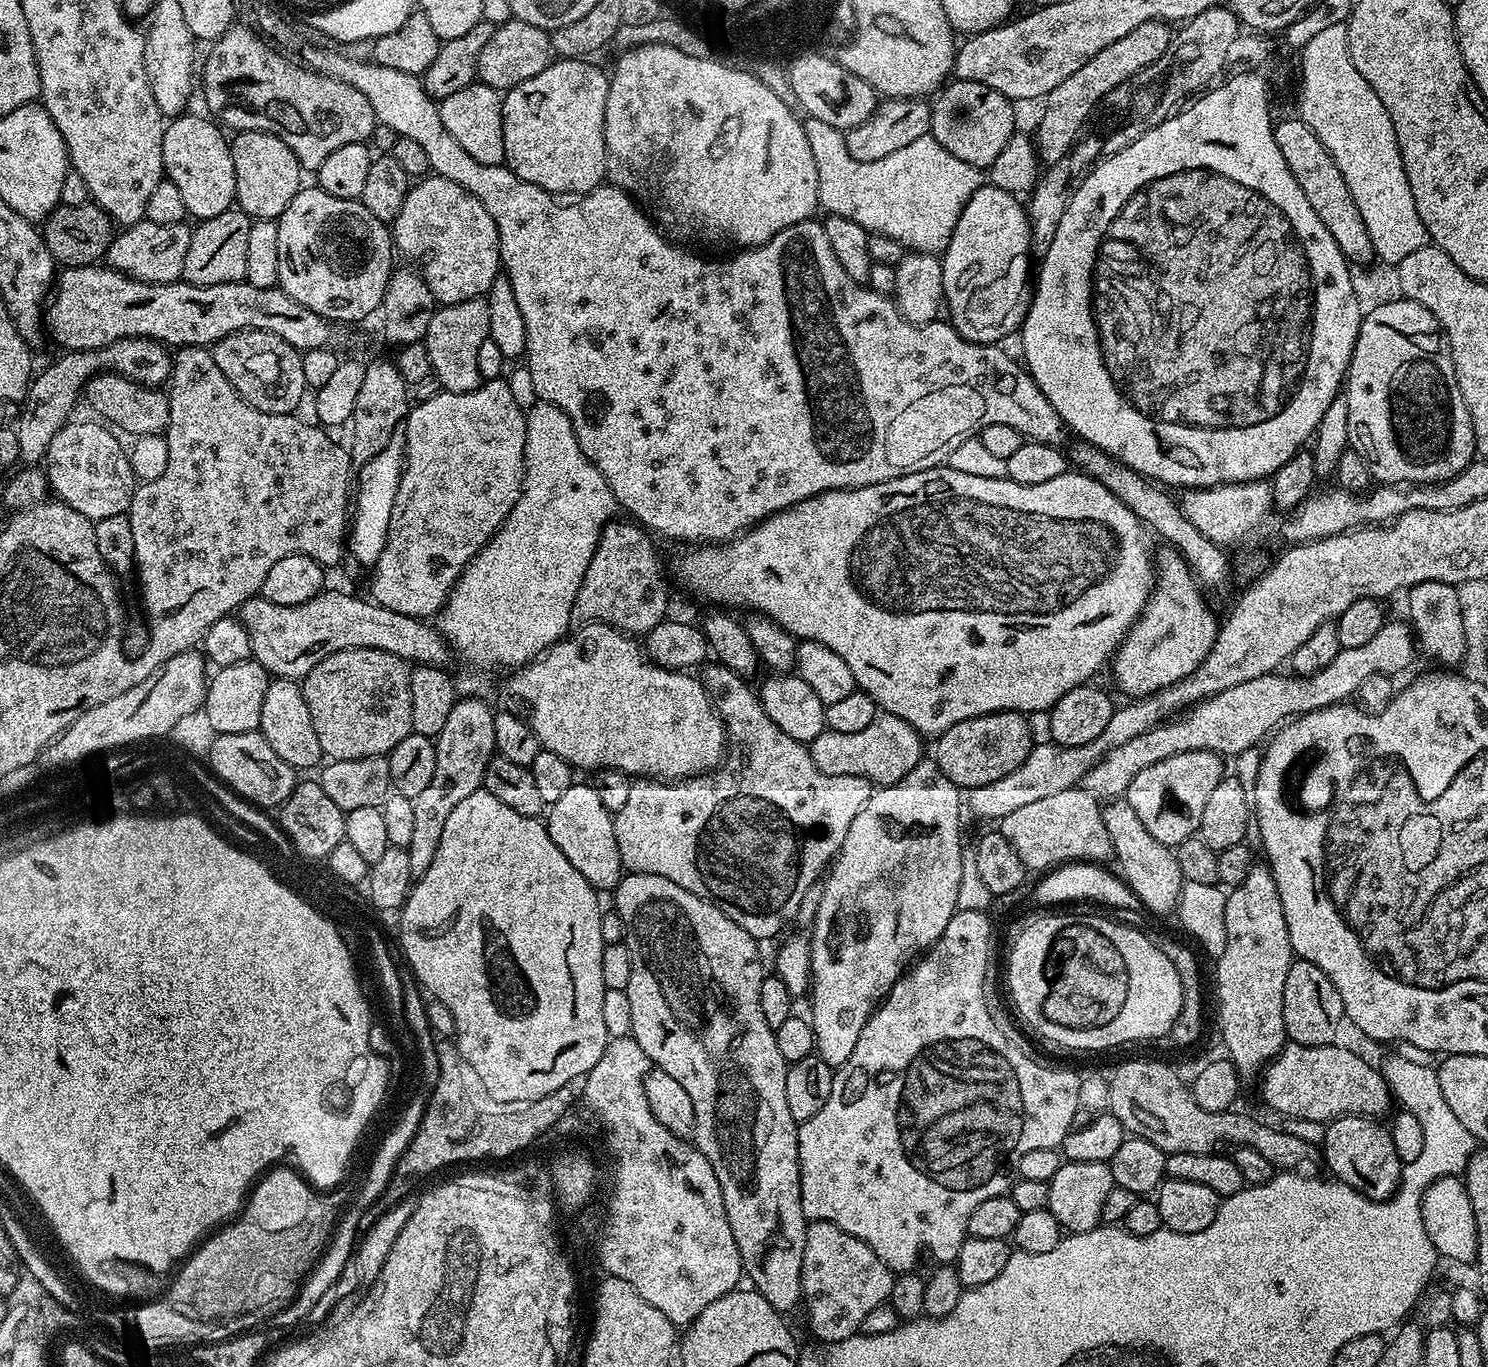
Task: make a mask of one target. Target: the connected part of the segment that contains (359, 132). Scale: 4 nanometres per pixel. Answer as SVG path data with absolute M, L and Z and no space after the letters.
M239 26L229 28L226 35L209 47L212 49L209 50L208 57L205 60L203 57L202 60L204 104L225 129L232 128L233 133L269 132L282 138L282 142L286 142L286 146L294 150L294 158L298 158L300 167L304 170L322 166L322 162L326 162L326 158L330 158L330 154L334 154L334 150L339 150L341 146L371 141L372 131L378 121L374 110L370 110L370 102L366 102L363 94L358 94L358 90L329 76L317 76L303 66L295 68L288 64L282 53L267 48L263 39L256 40L257 33L253 32Z

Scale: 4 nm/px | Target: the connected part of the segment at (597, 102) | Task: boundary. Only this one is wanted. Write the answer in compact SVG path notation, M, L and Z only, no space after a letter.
M588 58L553 59L542 74L503 93L504 158L518 178L553 194L587 194L605 183L604 115L610 76L592 63Z

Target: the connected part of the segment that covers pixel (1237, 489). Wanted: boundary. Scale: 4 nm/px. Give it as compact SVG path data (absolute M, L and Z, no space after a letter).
M1267 479L1247 480L1241 484L1219 484L1213 488L1190 488L1178 496L1180 508L1210 538L1210 542L1221 546L1240 544L1255 532L1264 532L1272 524L1274 501L1272 485Z

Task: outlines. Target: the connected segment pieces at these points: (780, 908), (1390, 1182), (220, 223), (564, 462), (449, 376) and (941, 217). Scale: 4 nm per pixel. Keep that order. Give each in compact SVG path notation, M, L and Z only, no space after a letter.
M715 662L705 663L702 671L704 671L704 676L702 675L704 689L708 691L708 697L712 699L712 705L715 706L720 720L724 723L726 737L724 759L712 771L702 772L698 776L688 776L684 780L661 782L655 778L637 779L633 783L622 810L618 810L613 815L614 838L618 842L620 863L628 872L658 874L662 878L670 878L670 882L674 882L674 886L682 886L682 890L690 890L690 894L698 894L698 898L718 906L718 910L722 910L722 914L726 914L730 918L734 918L734 922L738 922L738 926L742 926L742 930L746 930L746 934L755 936L757 941L765 942L764 940L770 939L771 936L778 935L783 930L784 923L795 917L802 894L809 889L811 883L818 880L821 875L819 872L823 873L833 863L842 842L846 842L846 830L850 830L850 822L854 822L854 818L858 818L858 810L862 810L862 806L866 806L866 802L872 797L874 785L864 776L822 774L822 770L818 770L818 766L814 766L812 756L808 753L808 744L790 738L790 734L782 734L782 730L778 730L778 726L774 726L770 714L766 714L766 710L762 706L757 689L751 688L748 685L751 683L745 677L734 674L734 670Z
M1340 1116L1325 1130L1324 1160L1335 1179L1371 1200L1388 1200L1400 1187L1402 1165L1394 1150L1391 1131L1371 1116Z
M229 210L214 218L199 221L192 228L186 262L182 262L183 283L198 286L241 283L246 274L246 245L252 222L251 216L239 210Z
M536 402L532 409L527 409L524 421L524 485L518 502L514 502L514 510L510 510L500 529L488 539L488 545L464 568L438 613L438 627L449 649L455 655L457 652L465 656L480 672L523 668L537 656L543 656L551 644L569 635L578 586L586 574L586 566L590 566L590 558L594 558L602 530L618 512L606 478L582 454L574 426L561 408Z
M476 297L466 302L443 305L433 313L430 326L427 327L427 334L423 344L430 358L432 373L435 380L440 382L439 387L450 393L469 393L470 390L479 388L483 383L483 376L478 371L478 349L482 342L488 339L489 334L489 306L487 299Z
M808 116L803 121L806 142L810 142L810 154L814 154L814 166L818 170L819 207L829 216L850 218L850 222L858 222L867 232L886 234L894 238L905 250L917 252L943 253L954 234L954 226L958 226L960 211L970 202L974 190L986 183L986 176L970 162L962 162L946 150L931 134L922 138L914 138L910 146L902 146L894 150L894 154L886 154L886 158L878 158L874 162L862 162L846 150L844 132L830 126L830 122L822 122L818 118Z

